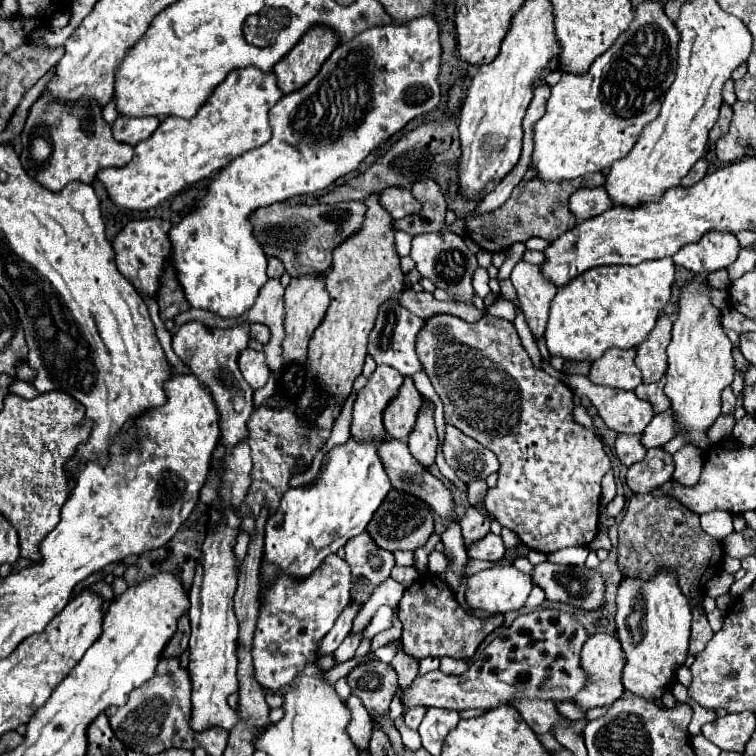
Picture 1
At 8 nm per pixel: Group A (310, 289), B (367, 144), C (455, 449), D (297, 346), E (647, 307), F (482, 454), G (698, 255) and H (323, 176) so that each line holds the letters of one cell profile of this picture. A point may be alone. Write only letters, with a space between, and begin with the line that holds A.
A D
B H
C F
E
G

